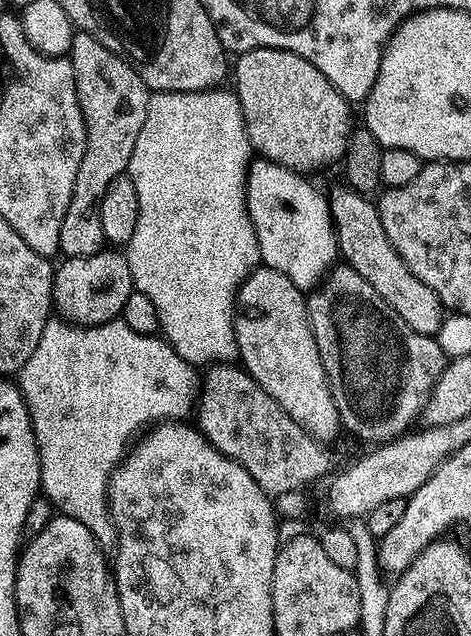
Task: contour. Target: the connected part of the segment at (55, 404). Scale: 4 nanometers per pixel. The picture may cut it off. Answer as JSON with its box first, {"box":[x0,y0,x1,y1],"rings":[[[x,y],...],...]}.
{"box":[16,88,260,548],"rings":[[[207,88],[192,92],[163,90],[151,93],[150,103],[144,116],[144,128],[140,128],[140,136],[136,136],[136,148],[132,148],[132,160],[128,171],[132,184],[136,184],[136,200],[140,200],[140,216],[136,216],[136,232],[132,232],[130,239],[124,243],[124,253],[135,291],[143,294],[152,304],[152,308],[156,308],[161,336],[137,334],[132,332],[132,328],[128,328],[128,324],[120,320],[105,322],[99,326],[75,326],[61,320],[50,320],[47,321],[44,332],[40,336],[40,344],[36,344],[36,352],[28,356],[28,364],[24,364],[24,368],[16,375],[16,385],[22,391],[22,398],[30,413],[35,446],[38,449],[41,493],[58,514],[67,514],[72,520],[80,520],[80,524],[84,524],[84,528],[92,532],[98,545],[103,548],[113,547],[118,541],[114,521],[110,519],[110,507],[106,504],[106,482],[123,457],[127,444],[148,423],[157,420],[178,420],[186,416],[189,410],[191,413],[200,394],[200,374],[197,374],[186,362],[191,362],[194,366],[202,366],[201,368],[209,368],[215,364],[233,363],[238,358],[238,345],[234,331],[236,295],[243,280],[250,277],[260,262],[260,248],[252,228],[250,213],[246,207],[246,172],[250,169],[251,158],[252,151],[244,116],[238,103],[238,96],[233,89]]]}

